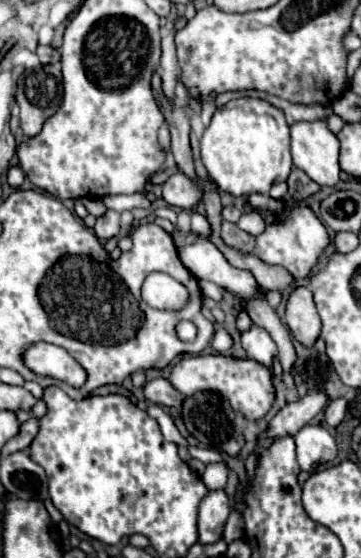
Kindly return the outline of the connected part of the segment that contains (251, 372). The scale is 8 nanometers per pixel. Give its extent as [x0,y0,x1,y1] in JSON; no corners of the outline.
[169,355,275,419]

